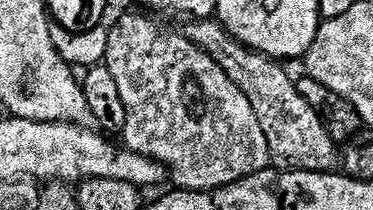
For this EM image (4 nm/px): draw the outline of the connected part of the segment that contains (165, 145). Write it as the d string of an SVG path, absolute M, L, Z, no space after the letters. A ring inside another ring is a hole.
M126 16L104 44L107 58L126 67L126 76L142 99L142 121L131 123L125 129L125 147L165 164L172 173L172 180L178 183L175 185L191 192L213 192L271 167L267 125L249 97L209 52L190 40L189 35L183 34L180 38L174 38L174 33L162 36L162 27L159 21L149 20L146 16ZM164 38L172 38L172 50L162 50Z

